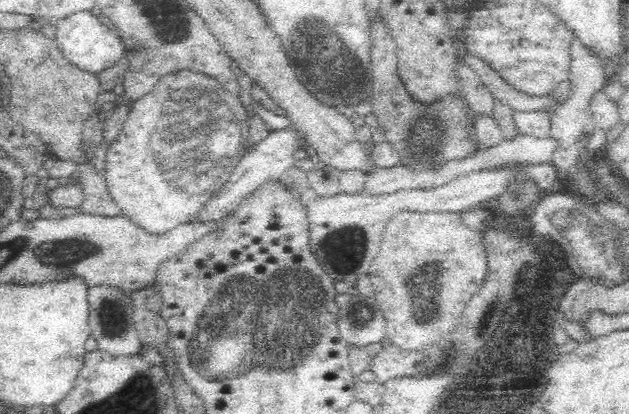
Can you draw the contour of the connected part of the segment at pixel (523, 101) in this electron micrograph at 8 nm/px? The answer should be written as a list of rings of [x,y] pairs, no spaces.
[[[466,54],[464,60],[468,66],[472,66],[474,72],[480,77],[480,80],[488,87],[488,90],[495,96],[496,101],[508,106],[514,111],[552,111],[558,104],[559,94],[552,92],[551,94],[526,94],[516,90],[514,86],[506,84],[498,73],[492,72],[492,68],[478,57]]]

